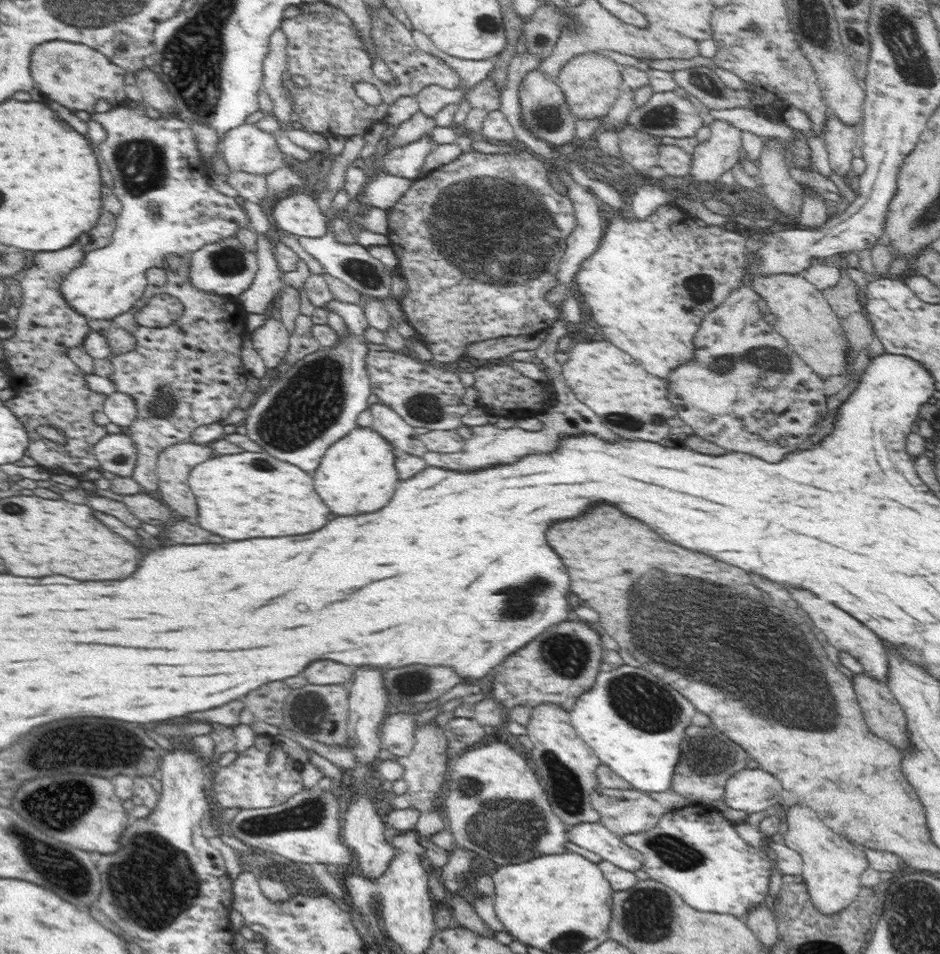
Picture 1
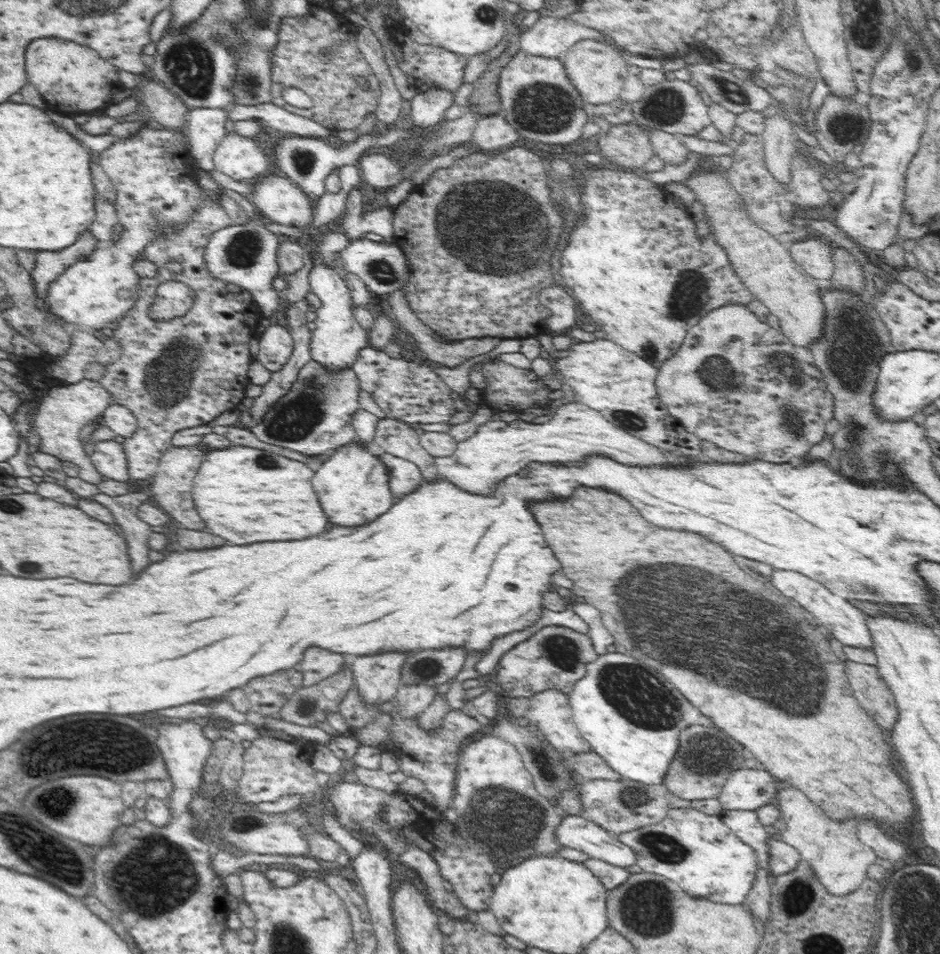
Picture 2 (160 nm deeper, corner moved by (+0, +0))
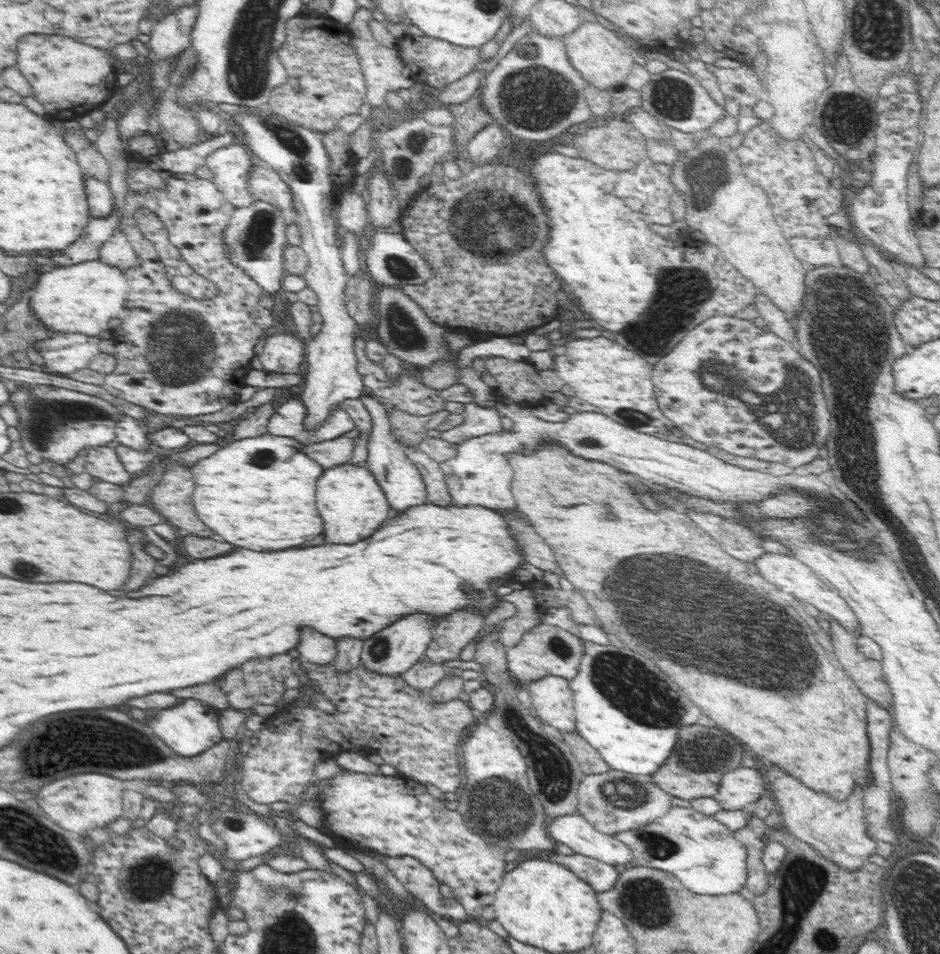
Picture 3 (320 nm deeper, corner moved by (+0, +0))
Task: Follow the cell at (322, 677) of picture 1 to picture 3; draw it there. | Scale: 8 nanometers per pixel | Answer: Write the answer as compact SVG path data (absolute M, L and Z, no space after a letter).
M302 628L300 642L298 642L298 652L308 660L318 665L328 665L335 660L336 642L330 636L320 634L314 628Z

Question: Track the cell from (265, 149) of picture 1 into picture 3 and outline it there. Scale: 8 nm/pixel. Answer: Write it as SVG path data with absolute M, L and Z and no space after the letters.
M239 142L212 152L206 157L205 165L211 170L211 181L234 208L253 203L248 186L252 161Z

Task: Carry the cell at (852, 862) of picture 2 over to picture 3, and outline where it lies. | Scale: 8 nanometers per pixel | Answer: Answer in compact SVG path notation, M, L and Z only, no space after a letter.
M778 766L768 768L766 780L768 780L766 784L769 792L772 788L773 799L781 814L781 829L797 840L810 844L829 862L844 870L860 870L860 866L868 862L868 856L876 853L876 842L868 838L868 834L864 834L864 808L862 808L860 786L856 786L854 794L848 800L838 802L826 794L818 794L810 790L808 786L804 786L804 783L782 772Z

